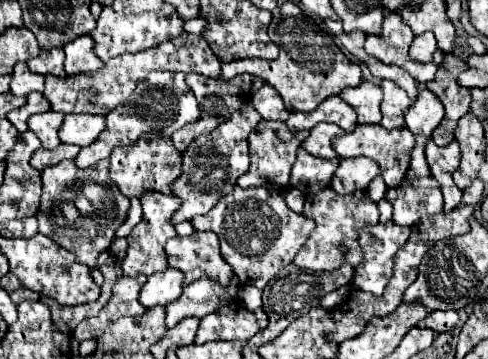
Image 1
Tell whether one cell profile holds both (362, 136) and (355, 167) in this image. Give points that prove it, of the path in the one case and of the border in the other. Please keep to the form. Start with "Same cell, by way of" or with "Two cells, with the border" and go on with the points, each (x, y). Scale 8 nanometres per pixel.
Two cells, with the border (340, 159), (345, 160), (350, 158), (357, 158), (360, 156), (371, 158), (374, 162), (378, 163), (381, 175)

